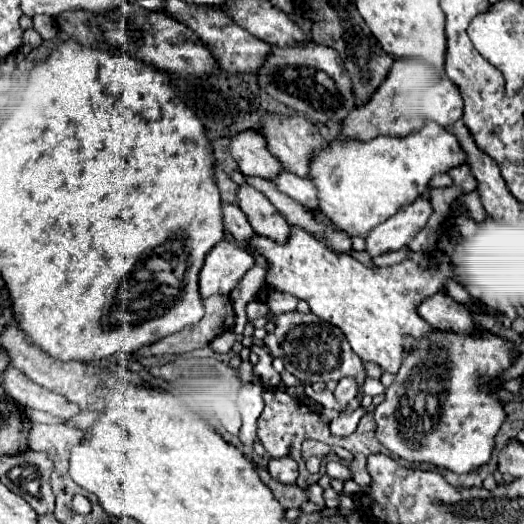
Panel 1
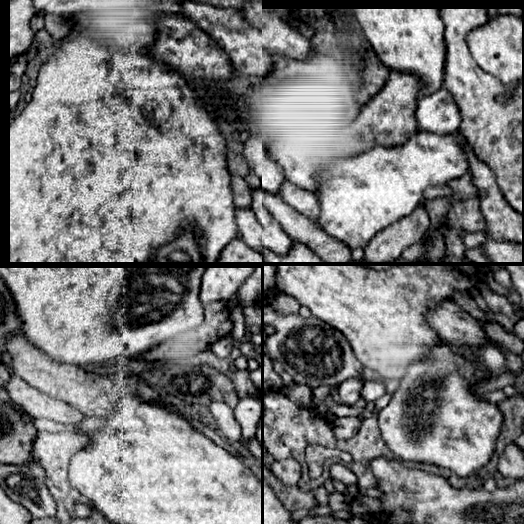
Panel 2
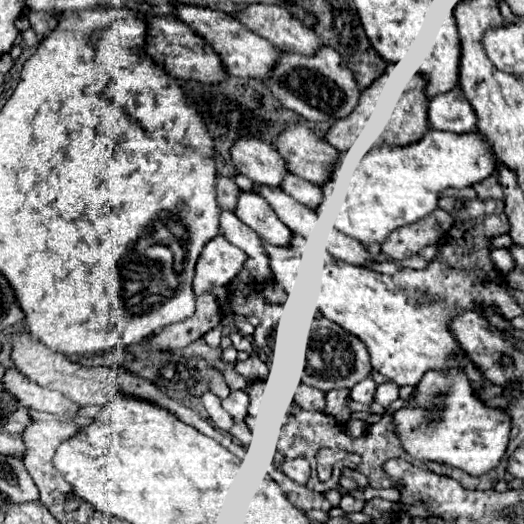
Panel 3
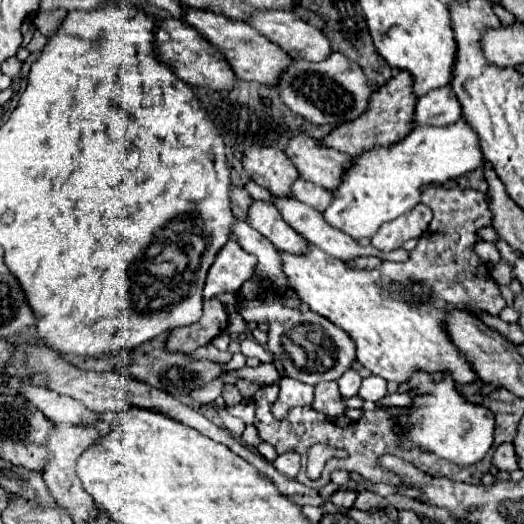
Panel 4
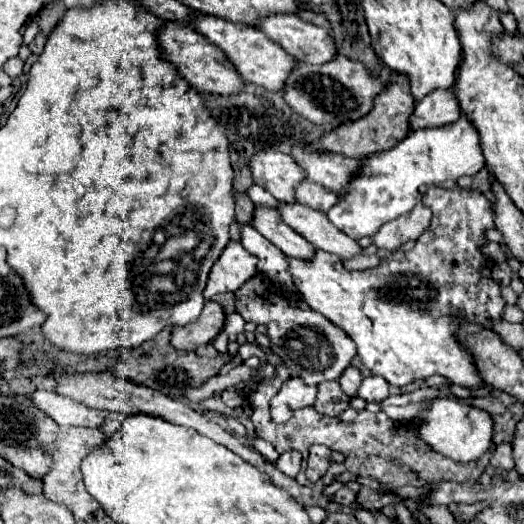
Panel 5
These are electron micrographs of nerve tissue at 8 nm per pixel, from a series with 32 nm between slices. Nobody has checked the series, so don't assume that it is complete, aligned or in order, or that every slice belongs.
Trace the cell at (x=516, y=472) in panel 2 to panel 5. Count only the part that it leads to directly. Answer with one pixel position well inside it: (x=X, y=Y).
(x=502, y=460)

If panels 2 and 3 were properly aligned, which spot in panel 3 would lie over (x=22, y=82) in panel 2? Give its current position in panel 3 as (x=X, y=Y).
(x=4, y=79)

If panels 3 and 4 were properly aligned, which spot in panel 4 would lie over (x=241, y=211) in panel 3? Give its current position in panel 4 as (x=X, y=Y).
(x=250, y=215)

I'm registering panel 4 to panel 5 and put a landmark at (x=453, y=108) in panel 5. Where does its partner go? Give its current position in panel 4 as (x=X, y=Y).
(x=453, y=108)

